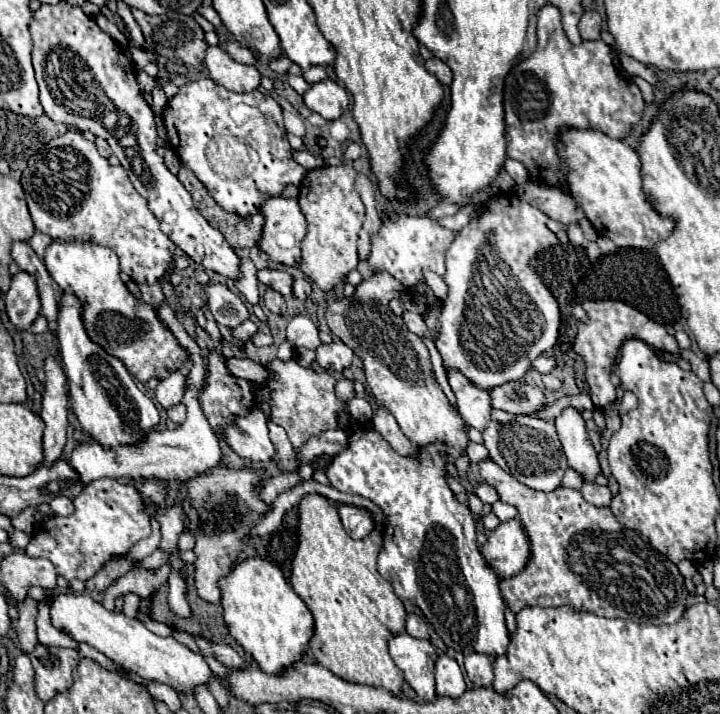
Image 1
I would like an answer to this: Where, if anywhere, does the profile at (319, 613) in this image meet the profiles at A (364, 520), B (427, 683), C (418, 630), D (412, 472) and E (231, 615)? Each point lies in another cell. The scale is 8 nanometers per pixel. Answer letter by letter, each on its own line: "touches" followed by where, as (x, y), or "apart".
A: touches (346, 531)
B: touches (392, 657)
C: touches (405, 623)
D: touches (382, 575)
E: touches (306, 607)

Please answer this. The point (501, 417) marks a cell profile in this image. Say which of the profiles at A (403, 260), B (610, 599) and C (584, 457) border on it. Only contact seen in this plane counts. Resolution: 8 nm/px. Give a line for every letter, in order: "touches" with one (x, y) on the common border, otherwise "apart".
A: apart
B: touches (520, 480)
C: touches (560, 443)

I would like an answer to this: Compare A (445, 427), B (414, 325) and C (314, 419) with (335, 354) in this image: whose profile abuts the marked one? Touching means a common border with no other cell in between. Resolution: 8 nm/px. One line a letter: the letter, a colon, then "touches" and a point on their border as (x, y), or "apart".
A: touches (348, 346)
B: apart
C: touches (325, 369)

